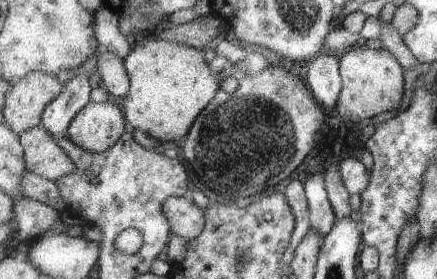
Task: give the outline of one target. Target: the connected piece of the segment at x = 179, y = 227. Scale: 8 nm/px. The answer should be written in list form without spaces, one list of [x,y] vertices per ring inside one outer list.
[[[189,196],[173,197],[165,204],[171,234],[180,235],[188,242],[197,239],[205,231],[205,210],[195,204]]]

